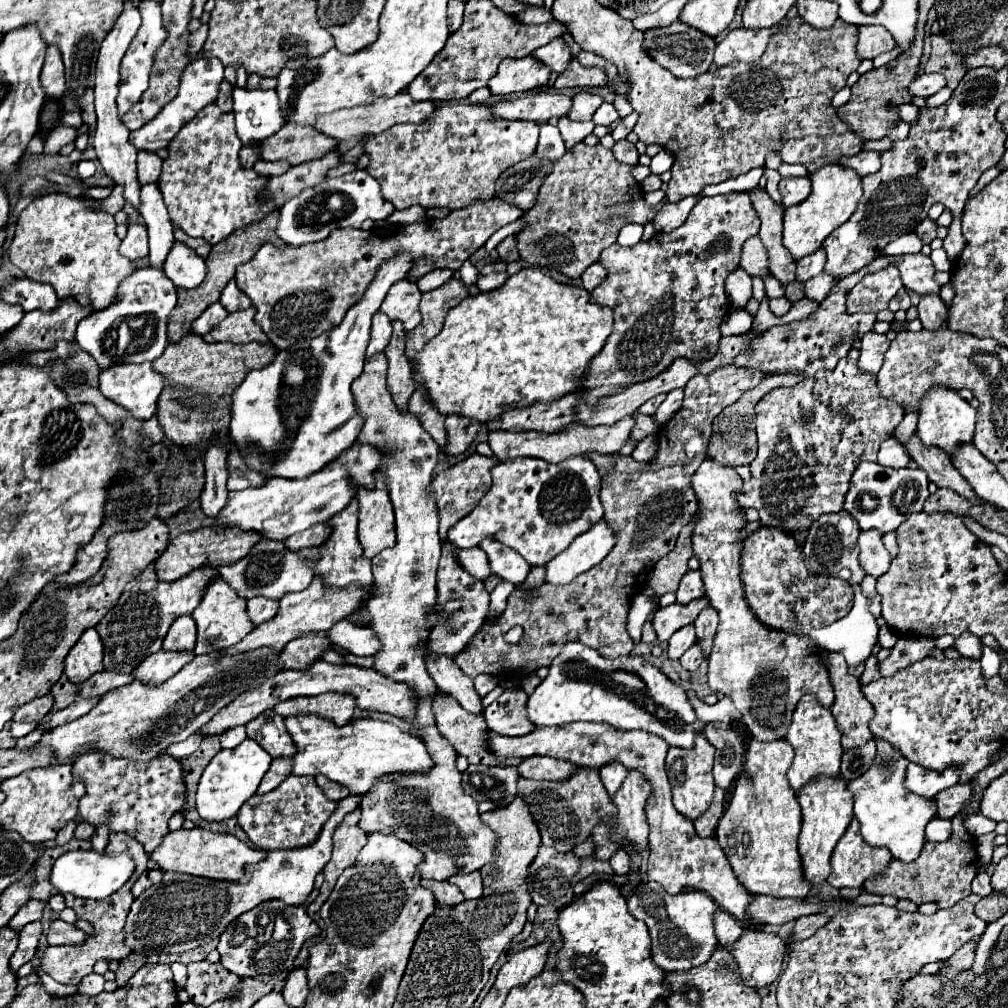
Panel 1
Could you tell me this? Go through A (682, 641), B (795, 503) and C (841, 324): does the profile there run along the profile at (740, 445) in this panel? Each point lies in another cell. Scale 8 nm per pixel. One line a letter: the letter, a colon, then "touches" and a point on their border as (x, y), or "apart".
A: apart
B: touches (755, 416)
C: touches (785, 373)

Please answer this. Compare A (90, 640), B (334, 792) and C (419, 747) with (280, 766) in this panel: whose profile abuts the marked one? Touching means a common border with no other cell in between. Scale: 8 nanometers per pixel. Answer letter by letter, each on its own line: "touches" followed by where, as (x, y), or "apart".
A: apart
B: apart
C: touches (292, 765)

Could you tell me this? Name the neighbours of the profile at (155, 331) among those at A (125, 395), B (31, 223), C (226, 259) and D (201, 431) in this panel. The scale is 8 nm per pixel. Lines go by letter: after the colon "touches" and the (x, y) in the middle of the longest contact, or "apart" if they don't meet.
A: touches (126, 362)
B: touches (118, 293)
C: touches (169, 314)
D: touches (160, 354)

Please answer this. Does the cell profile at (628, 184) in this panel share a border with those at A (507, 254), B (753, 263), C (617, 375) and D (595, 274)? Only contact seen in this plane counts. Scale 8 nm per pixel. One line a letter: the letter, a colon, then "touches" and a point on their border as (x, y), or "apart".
A: touches (517, 248)
B: apart
C: touches (605, 248)
D: touches (588, 266)

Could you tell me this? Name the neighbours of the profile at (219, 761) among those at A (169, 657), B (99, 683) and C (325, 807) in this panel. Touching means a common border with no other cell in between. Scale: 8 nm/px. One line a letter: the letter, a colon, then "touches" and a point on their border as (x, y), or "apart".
A: apart
B: apart
C: touches (243, 803)

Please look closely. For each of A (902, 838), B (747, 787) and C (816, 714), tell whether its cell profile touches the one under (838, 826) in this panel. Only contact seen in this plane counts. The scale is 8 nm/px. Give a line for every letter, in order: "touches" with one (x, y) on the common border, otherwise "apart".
A: touches (852, 798)
B: touches (798, 842)
C: touches (816, 776)

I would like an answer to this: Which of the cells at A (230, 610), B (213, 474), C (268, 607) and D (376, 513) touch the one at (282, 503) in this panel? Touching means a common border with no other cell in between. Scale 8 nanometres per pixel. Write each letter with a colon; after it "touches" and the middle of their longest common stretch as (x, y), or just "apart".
A: apart
B: touches (223, 507)
C: apart
D: touches (368, 489)

